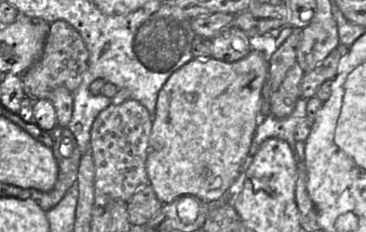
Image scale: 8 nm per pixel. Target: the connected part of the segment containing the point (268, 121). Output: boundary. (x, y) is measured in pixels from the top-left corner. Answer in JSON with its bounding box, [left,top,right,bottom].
[249,97,307,160]

